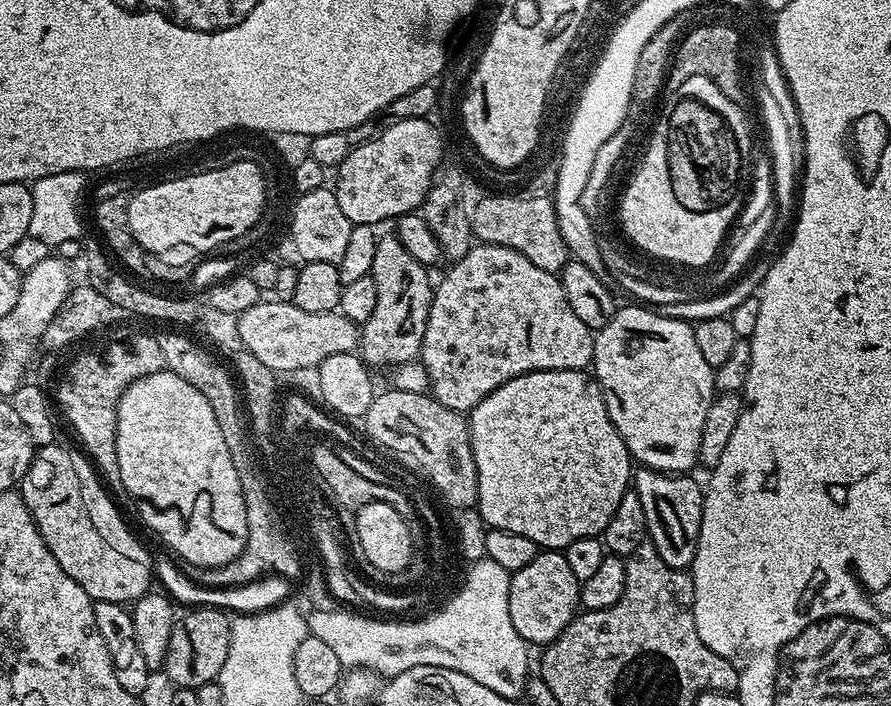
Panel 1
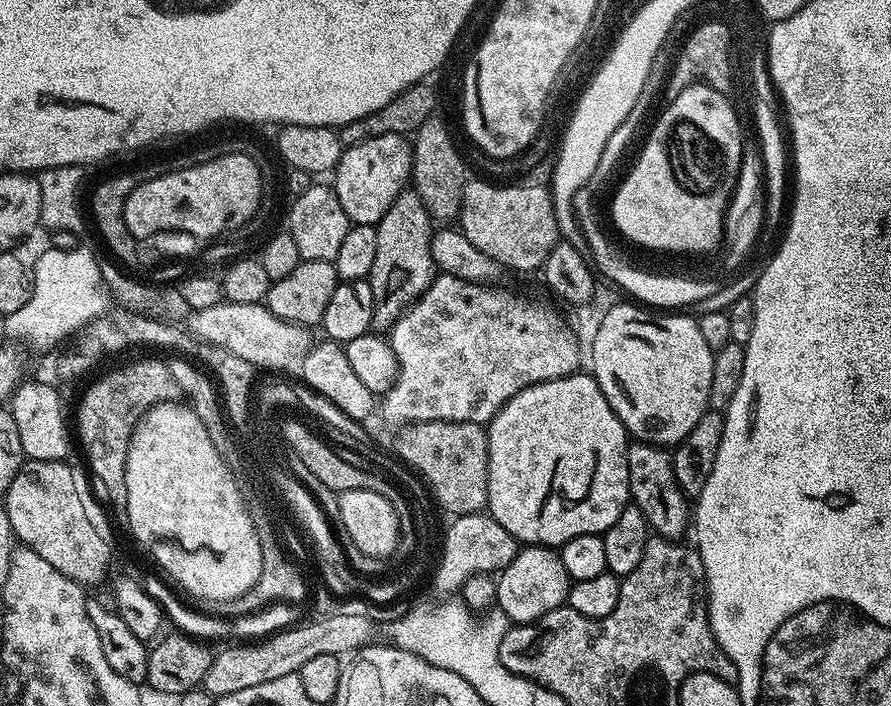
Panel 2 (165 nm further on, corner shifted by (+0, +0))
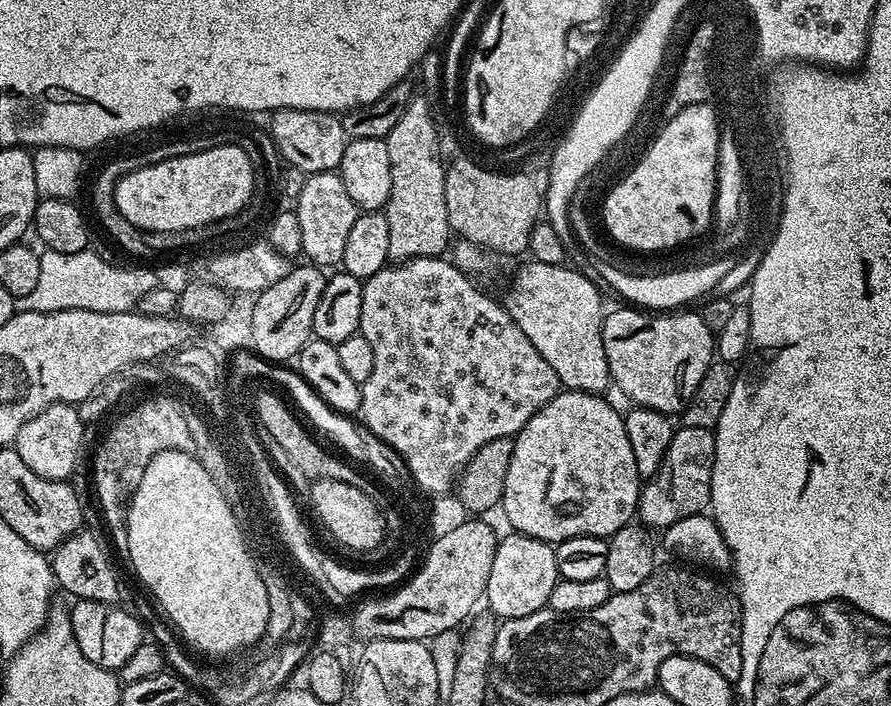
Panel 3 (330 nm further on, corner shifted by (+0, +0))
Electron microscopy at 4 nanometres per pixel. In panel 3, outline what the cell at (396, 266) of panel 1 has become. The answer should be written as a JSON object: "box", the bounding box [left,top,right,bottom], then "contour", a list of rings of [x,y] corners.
{"box":[382,95,452,262],"contour":[[[413,95],[402,118],[386,138],[390,154],[390,198],[382,211],[389,223],[389,254],[392,262],[417,260],[423,256],[443,257],[449,251],[452,227],[446,214],[446,165],[436,160],[435,132],[430,116],[431,103]]]}

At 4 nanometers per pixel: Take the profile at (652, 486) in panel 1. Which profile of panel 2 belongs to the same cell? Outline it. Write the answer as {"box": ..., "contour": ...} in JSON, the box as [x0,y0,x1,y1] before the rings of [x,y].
{"box":[628,442,690,541],"contour":[[[632,442],[628,445],[628,491],[635,507],[642,510],[649,529],[665,540],[679,541],[690,528],[690,500],[674,478],[672,452],[659,444]]]}

